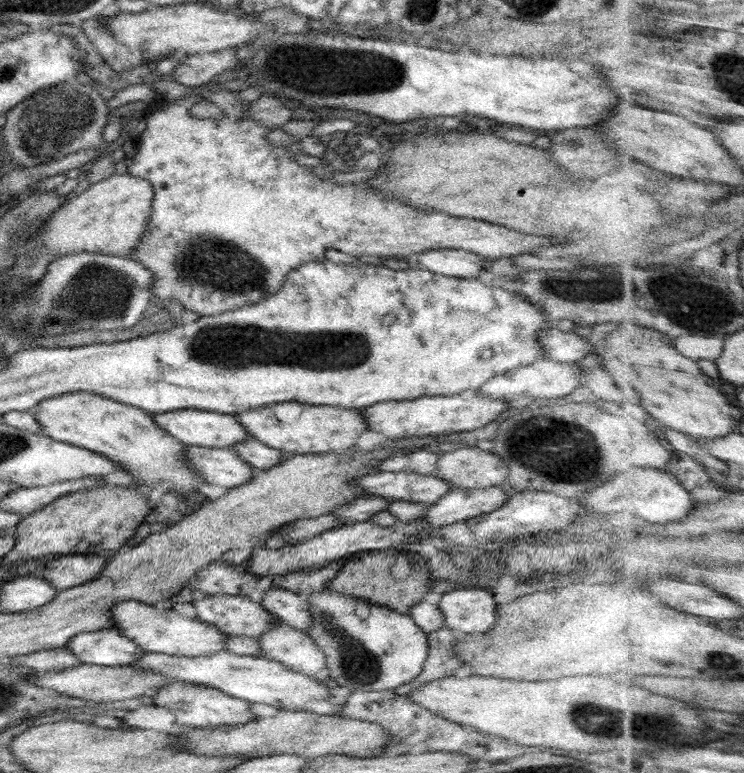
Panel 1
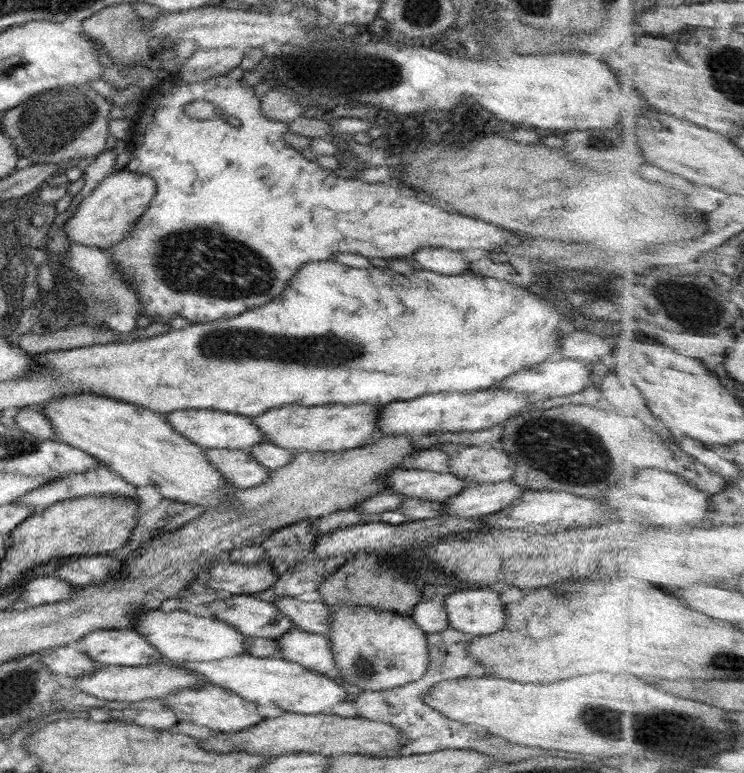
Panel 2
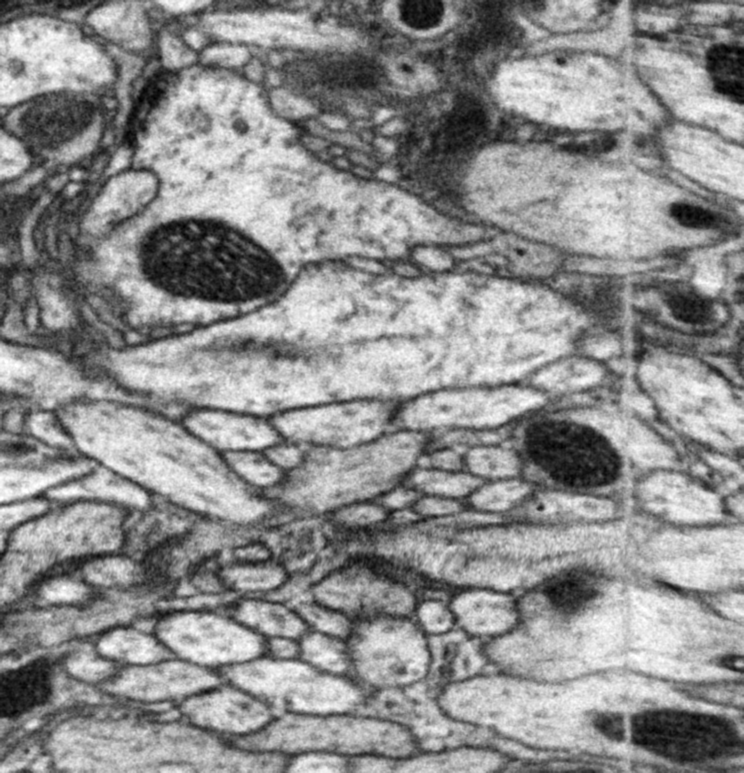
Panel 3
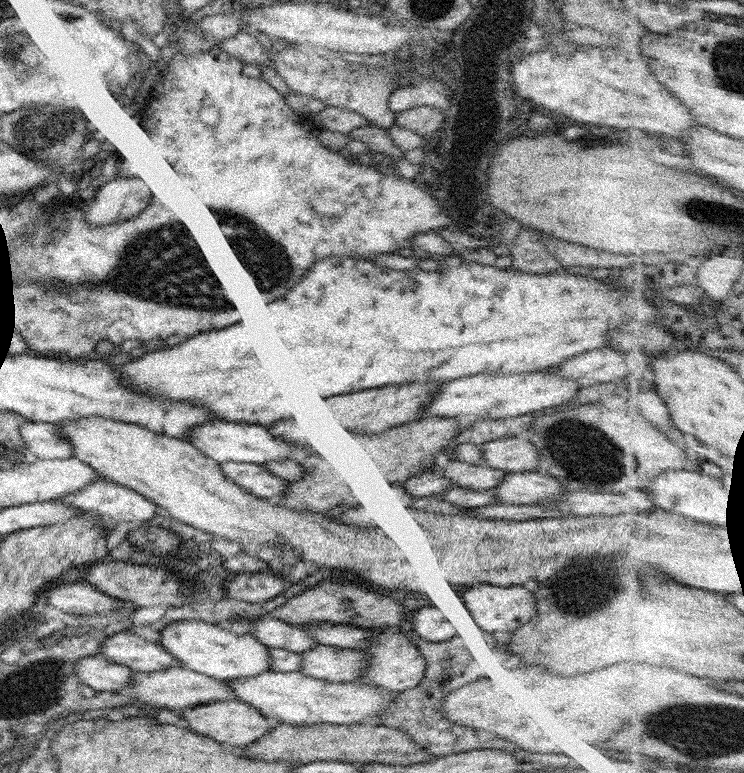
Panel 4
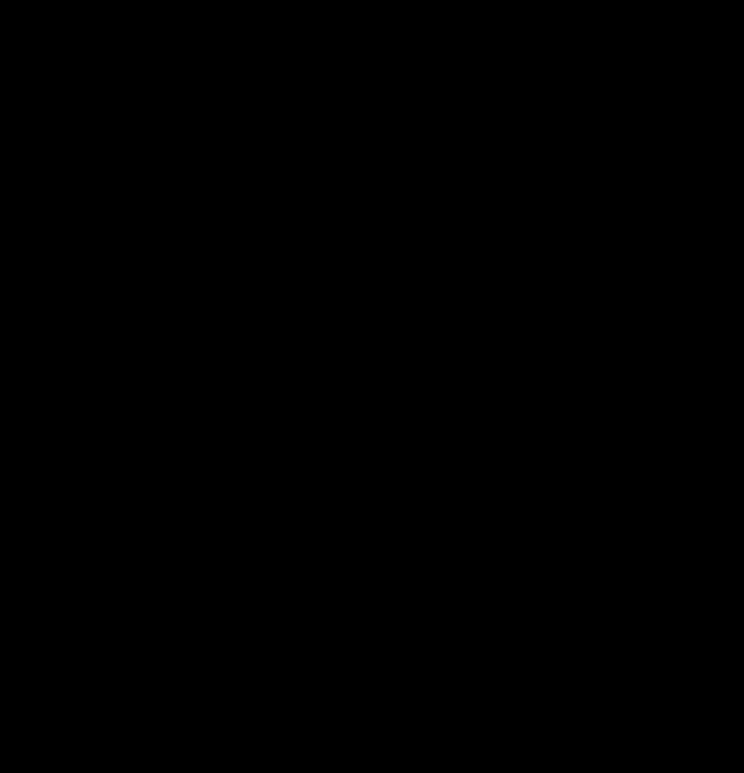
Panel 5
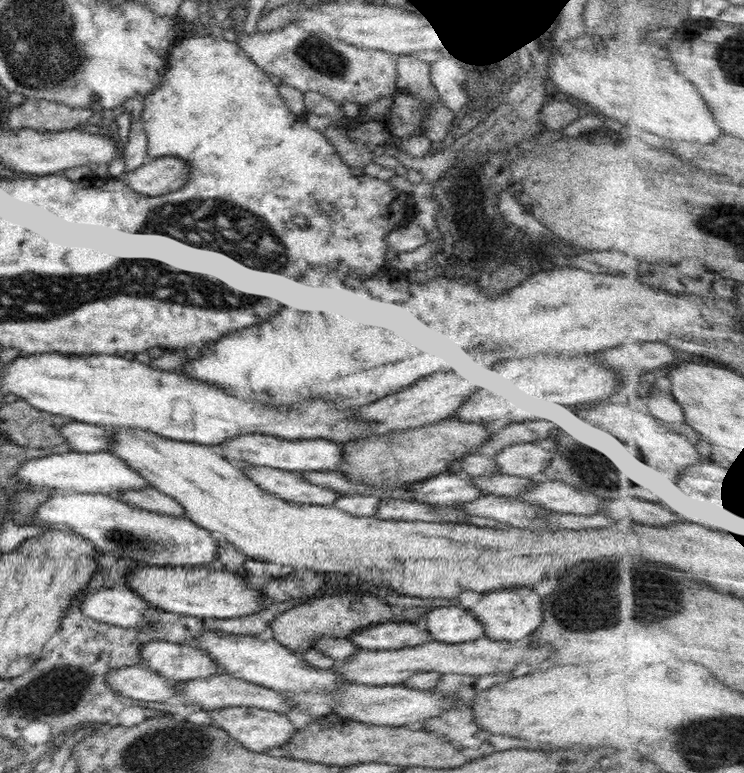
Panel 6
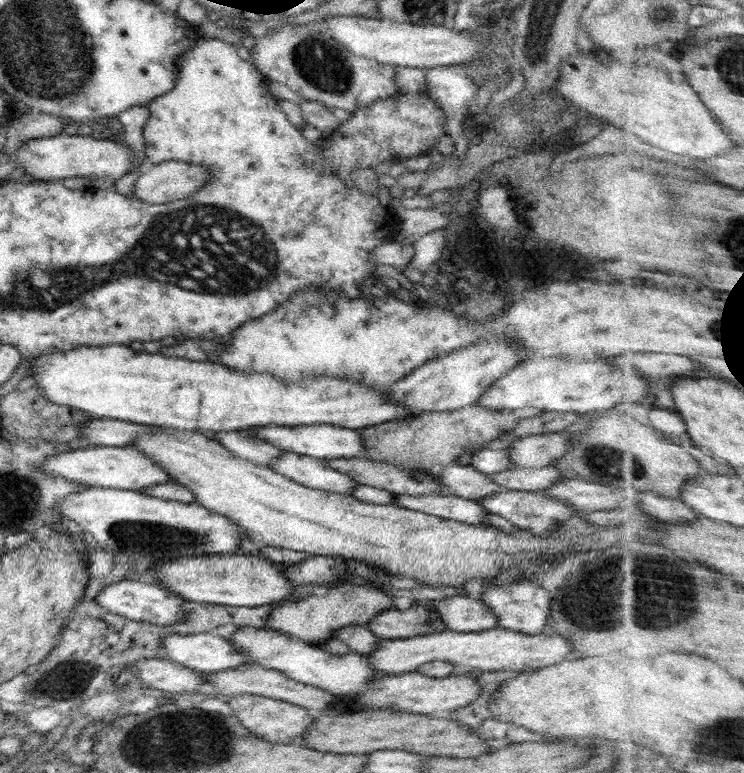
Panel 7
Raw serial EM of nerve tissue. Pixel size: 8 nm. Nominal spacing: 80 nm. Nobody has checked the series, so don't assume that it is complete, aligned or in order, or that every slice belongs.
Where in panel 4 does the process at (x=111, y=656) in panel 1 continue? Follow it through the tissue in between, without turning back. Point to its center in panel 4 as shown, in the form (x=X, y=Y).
(x=128, y=650)

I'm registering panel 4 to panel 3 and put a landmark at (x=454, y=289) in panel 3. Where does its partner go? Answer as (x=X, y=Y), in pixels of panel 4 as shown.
(x=467, y=279)

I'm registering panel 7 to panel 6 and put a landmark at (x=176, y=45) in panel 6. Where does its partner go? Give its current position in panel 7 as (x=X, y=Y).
(x=174, y=50)

